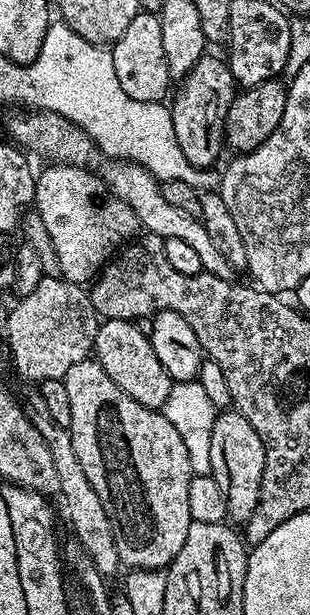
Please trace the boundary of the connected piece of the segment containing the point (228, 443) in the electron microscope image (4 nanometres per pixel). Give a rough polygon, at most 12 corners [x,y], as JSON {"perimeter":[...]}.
{"perimeter":[[234,408],[216,413],[211,477],[227,518],[257,508],[265,444]]}

